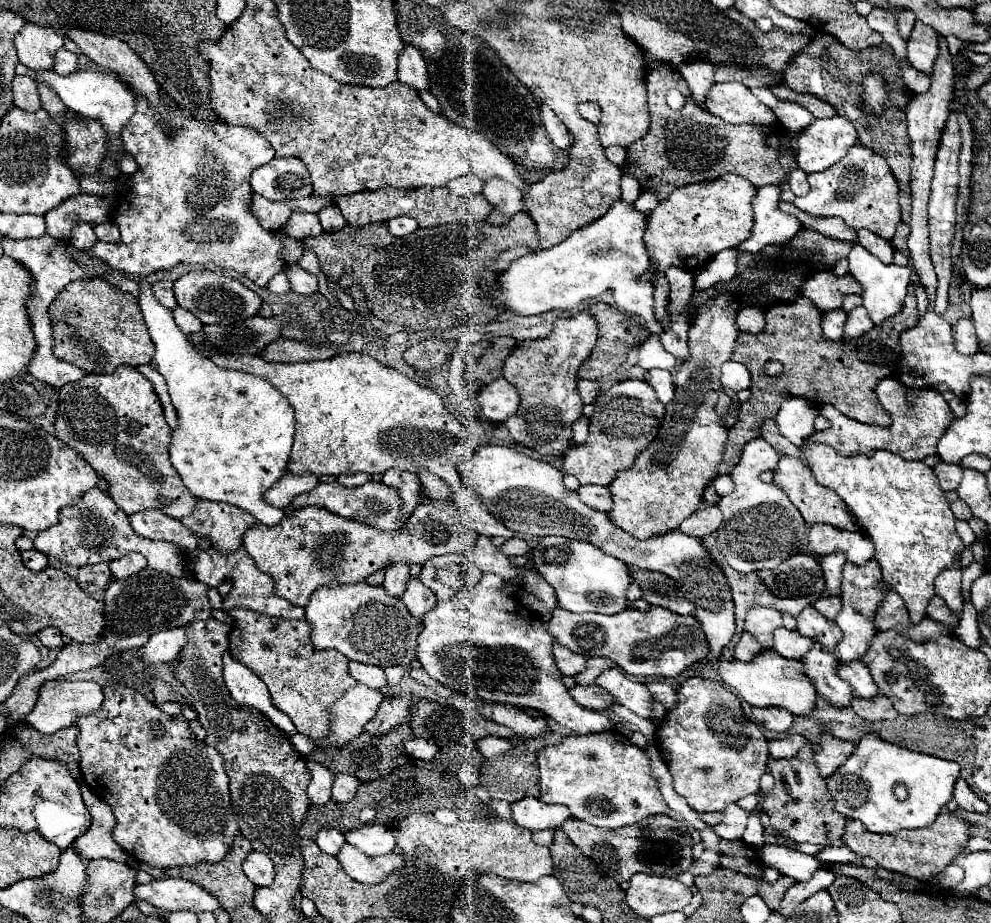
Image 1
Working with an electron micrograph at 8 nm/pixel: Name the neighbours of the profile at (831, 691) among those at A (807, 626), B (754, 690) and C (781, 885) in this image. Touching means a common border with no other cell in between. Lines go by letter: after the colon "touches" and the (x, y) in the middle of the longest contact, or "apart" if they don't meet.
A: touches (824, 648)
B: touches (808, 677)
C: apart

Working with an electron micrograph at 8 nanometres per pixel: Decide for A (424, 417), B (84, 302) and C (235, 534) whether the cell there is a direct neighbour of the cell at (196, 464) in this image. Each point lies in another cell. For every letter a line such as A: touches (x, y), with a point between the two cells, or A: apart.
A: touches (274, 388)
B: touches (147, 329)
C: touches (230, 504)

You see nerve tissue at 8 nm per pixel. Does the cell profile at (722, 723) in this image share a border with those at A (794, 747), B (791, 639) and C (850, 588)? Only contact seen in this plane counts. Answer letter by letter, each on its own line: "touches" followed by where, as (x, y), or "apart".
A: touches (768, 750)
B: apart
C: apart

